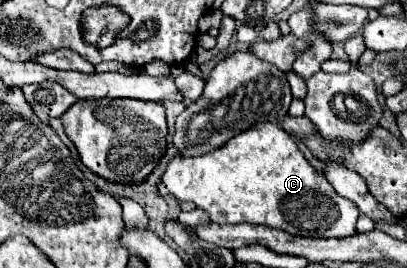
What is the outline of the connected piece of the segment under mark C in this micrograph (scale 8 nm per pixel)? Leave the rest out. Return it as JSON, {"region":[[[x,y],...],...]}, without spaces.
{"region":[[[256,124],[234,138],[224,146],[206,152],[202,156],[176,156],[162,178],[164,186],[176,200],[192,200],[198,208],[204,208],[210,214],[210,220],[216,224],[264,224],[280,228],[294,236],[314,236],[314,238],[346,238],[356,234],[358,208],[354,202],[336,194],[332,184],[324,174],[316,172],[310,162],[304,158],[300,148],[278,124]]]}

